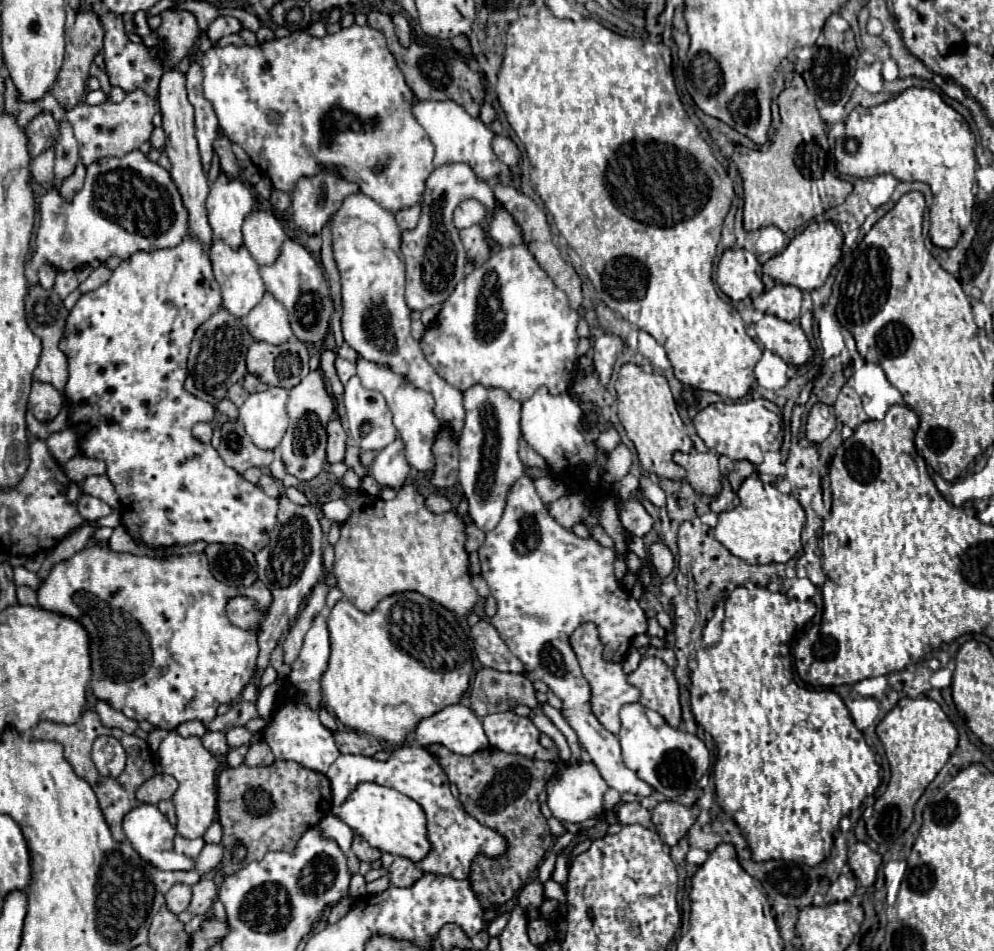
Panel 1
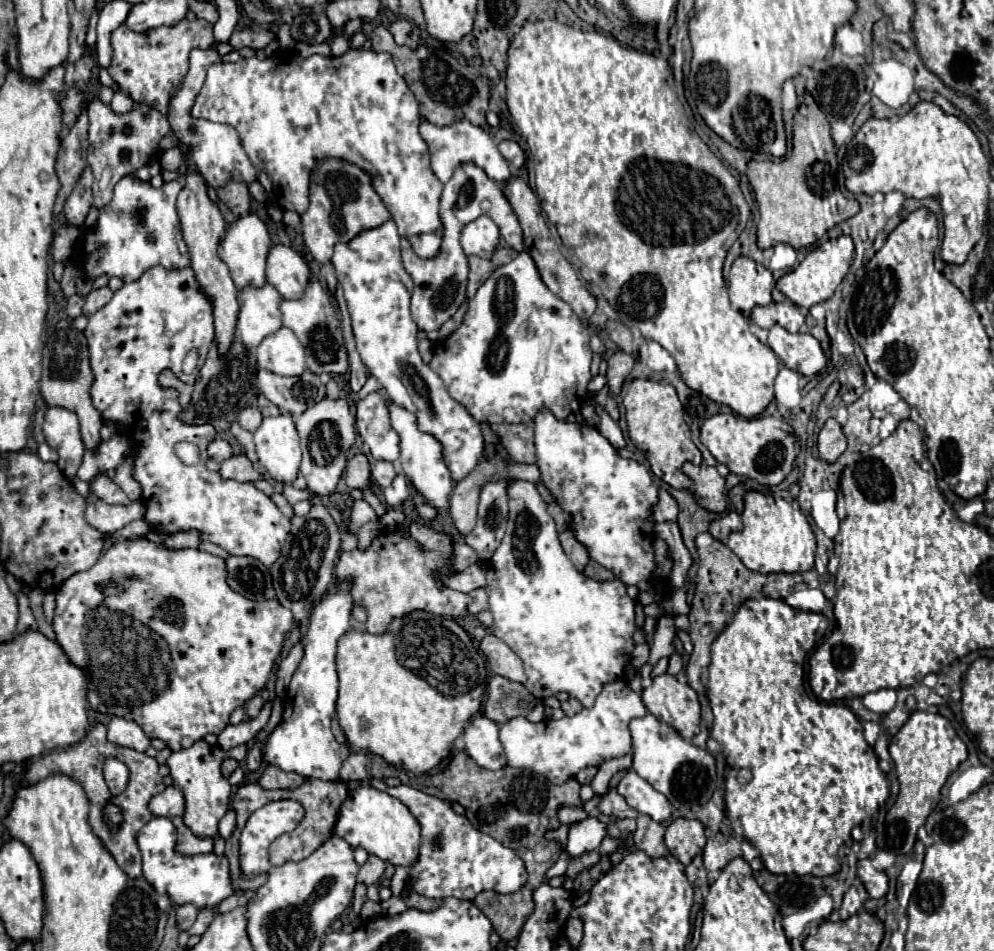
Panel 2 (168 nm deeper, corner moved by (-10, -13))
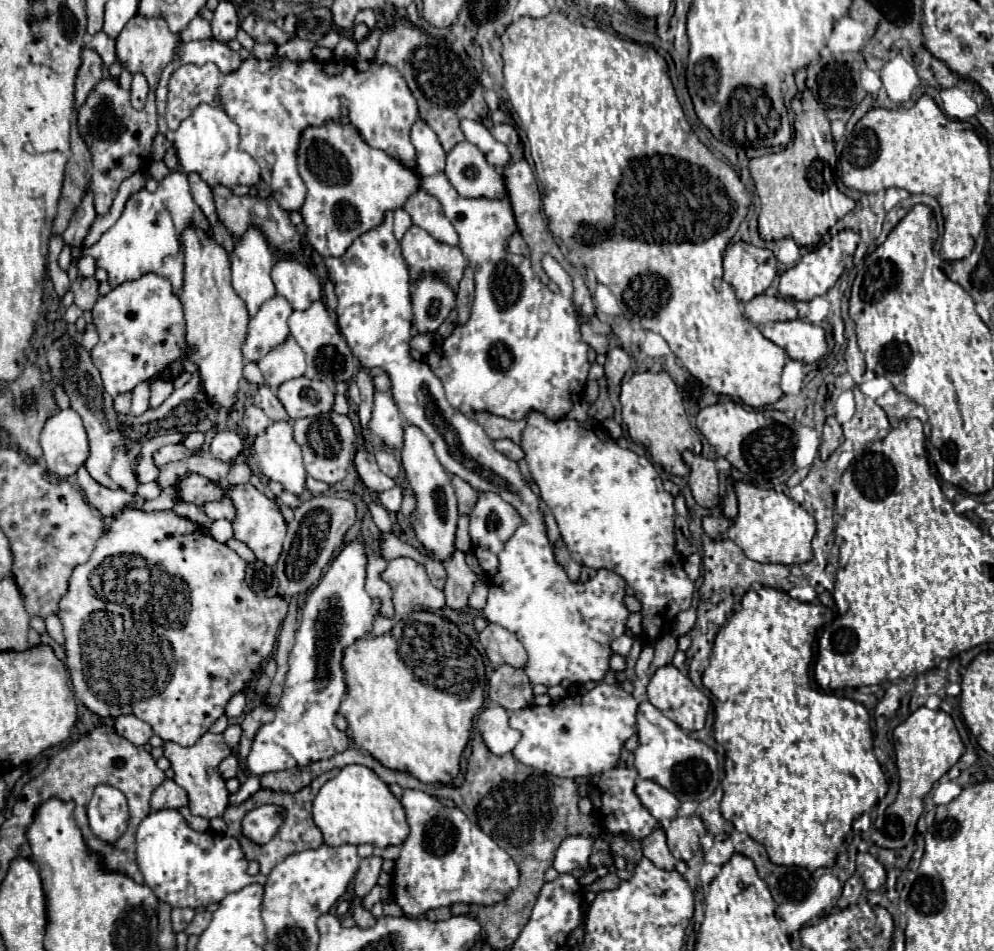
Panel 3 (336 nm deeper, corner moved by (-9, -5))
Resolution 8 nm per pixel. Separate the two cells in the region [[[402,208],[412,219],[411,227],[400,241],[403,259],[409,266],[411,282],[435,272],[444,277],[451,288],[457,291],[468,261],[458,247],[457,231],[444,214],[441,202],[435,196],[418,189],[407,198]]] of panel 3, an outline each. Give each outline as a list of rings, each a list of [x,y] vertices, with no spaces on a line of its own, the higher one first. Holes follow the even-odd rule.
[[[418,189],[407,198],[407,202],[403,204],[402,208],[410,215],[412,224],[427,231],[437,241],[458,246],[457,231],[447,219],[441,202],[435,196]]]
[[[411,224],[406,231],[400,246],[403,259],[409,266],[411,282],[435,272],[444,277],[451,288],[457,291],[468,266],[467,258],[458,246],[437,241],[415,224]]]

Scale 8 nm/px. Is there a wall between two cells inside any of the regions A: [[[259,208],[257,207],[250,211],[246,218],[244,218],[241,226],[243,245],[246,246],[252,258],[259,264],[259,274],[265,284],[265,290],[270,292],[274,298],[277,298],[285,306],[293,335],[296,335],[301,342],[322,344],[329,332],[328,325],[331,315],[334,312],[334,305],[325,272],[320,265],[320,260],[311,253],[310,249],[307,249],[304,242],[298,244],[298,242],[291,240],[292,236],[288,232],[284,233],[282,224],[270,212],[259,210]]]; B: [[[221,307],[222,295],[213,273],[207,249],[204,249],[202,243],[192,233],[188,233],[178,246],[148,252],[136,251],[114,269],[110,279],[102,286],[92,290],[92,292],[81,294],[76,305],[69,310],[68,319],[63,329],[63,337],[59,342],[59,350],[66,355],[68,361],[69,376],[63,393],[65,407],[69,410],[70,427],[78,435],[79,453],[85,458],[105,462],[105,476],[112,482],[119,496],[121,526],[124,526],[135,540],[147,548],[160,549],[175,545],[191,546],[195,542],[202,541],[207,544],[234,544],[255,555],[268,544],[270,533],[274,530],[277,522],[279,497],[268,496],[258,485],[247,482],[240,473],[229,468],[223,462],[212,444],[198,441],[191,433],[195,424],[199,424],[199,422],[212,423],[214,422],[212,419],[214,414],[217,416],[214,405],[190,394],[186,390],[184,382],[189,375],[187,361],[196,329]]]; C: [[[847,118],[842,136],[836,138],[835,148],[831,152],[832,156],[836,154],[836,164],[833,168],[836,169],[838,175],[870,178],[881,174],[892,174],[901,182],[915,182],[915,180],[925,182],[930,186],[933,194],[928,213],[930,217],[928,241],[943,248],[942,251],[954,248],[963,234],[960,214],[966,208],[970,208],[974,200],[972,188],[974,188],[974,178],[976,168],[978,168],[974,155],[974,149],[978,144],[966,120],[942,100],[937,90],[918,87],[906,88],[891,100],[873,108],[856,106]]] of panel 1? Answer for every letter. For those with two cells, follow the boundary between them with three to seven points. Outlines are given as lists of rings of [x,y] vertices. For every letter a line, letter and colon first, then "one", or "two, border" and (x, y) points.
A: two, border (288, 234), (279, 247), (274, 260), (268, 264), (259, 265)
B: one
C: one

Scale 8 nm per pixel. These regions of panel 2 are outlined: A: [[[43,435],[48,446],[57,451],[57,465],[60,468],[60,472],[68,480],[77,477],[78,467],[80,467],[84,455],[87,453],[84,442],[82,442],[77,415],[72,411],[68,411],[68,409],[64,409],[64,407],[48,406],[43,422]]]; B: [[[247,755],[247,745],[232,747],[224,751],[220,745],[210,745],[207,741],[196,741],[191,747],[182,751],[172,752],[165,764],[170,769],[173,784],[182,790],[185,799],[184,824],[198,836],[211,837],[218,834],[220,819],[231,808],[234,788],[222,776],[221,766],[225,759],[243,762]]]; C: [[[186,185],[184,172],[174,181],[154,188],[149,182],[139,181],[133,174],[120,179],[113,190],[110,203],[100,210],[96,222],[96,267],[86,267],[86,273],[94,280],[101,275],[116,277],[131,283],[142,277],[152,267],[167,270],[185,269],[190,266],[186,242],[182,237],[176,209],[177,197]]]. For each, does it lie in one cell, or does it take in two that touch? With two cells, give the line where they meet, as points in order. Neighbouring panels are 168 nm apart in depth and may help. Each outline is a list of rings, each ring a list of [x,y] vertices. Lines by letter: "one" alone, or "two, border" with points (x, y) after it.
A: one
B: one
C: one

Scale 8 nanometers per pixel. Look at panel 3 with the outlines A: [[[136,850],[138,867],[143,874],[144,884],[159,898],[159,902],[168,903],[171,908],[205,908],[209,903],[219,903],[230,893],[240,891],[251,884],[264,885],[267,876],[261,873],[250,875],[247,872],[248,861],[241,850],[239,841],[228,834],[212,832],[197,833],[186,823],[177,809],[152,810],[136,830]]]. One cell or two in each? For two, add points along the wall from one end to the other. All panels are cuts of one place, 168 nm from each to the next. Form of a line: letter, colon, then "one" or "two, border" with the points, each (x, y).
A: one

